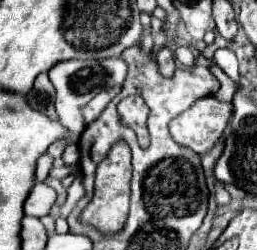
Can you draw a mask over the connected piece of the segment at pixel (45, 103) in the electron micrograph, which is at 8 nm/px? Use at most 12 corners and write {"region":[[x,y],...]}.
{"region":[[48,75],[36,77],[28,93],[30,107],[44,111],[52,121],[54,91]]}

